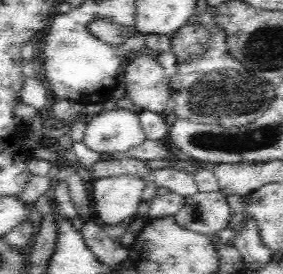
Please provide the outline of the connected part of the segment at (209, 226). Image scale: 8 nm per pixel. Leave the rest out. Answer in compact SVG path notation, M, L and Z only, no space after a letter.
M216 190L199 191L196 196L187 198L185 205L174 218L182 228L201 235L214 236L226 233L229 216L226 196Z

